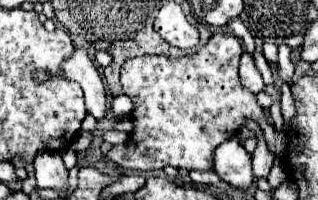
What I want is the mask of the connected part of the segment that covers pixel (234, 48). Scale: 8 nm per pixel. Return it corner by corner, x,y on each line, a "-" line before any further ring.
215,32
209,42
183,58
169,58
163,54
153,56
137,56
125,60
121,66
121,86
123,94
131,98
133,112
133,132
129,134
129,140
125,144
111,146
107,152
107,158
115,162
121,168
129,170
163,170
165,166
185,168
185,170
213,170
213,150
227,138
237,136
237,132
245,126
247,120
253,120
259,124
267,148
273,156
283,158
287,152
287,134
275,130
275,126
269,126
269,118
265,110
259,106
257,96
247,90
239,80
239,58
243,54
243,46
237,36
229,32

